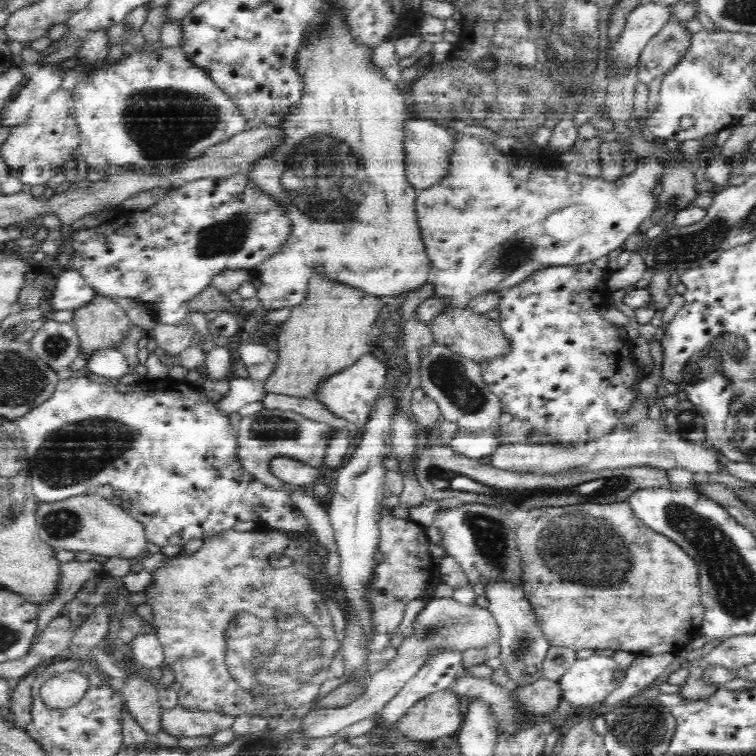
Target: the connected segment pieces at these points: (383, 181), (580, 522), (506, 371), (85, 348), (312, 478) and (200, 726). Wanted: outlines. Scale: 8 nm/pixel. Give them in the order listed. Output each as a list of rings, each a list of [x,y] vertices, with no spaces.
[[[333,18],[333,30],[328,36],[314,36],[300,50],[297,57],[297,72],[304,76],[303,94],[295,105],[292,105],[284,115],[282,126],[286,126],[286,146],[280,150],[274,150],[272,154],[266,154],[266,158],[255,161],[248,169],[248,174],[263,191],[268,192],[273,198],[285,199],[285,210],[288,211],[292,222],[293,232],[289,240],[282,245],[280,251],[273,254],[260,265],[255,266],[252,276],[260,279],[261,286],[257,289],[257,297],[260,304],[268,311],[288,308],[301,303],[307,295],[307,286],[310,277],[313,275],[326,275],[339,283],[362,289],[368,294],[383,297],[386,300],[405,296],[407,293],[416,292],[426,282],[432,270],[430,259],[427,257],[425,244],[421,239],[419,225],[417,224],[416,197],[415,189],[406,178],[406,163],[403,152],[403,121],[408,118],[404,102],[406,101],[405,90],[399,84],[392,84],[381,73],[376,65],[371,63],[372,53],[370,50],[356,46],[350,40],[350,33],[344,29],[344,22],[340,18]]]
[[[588,502],[586,504],[572,504],[572,506],[544,506],[532,508],[528,511],[526,519],[518,524],[515,530],[515,541],[522,555],[522,571],[524,596],[532,605],[532,611],[536,615],[536,621],[540,629],[544,631],[546,639],[551,646],[558,646],[572,650],[583,648],[612,650],[625,650],[635,653],[637,656],[659,655],[664,653],[678,653],[682,650],[688,640],[693,640],[701,630],[701,624],[705,608],[701,603],[701,586],[699,583],[699,571],[692,559],[673,540],[667,536],[660,535],[649,526],[646,526],[635,514],[629,503],[614,502],[614,504],[597,504]]]
[[[588,262],[585,265],[576,266],[550,266],[549,269],[543,269],[541,272],[535,273],[528,281],[522,282],[517,288],[509,289],[508,292],[502,292],[498,303],[500,311],[499,323],[506,337],[510,339],[513,349],[510,350],[505,357],[490,358],[486,361],[480,361],[481,375],[485,383],[490,387],[492,393],[498,396],[502,403],[503,412],[508,412],[514,418],[518,418],[524,422],[533,424],[533,429],[538,434],[543,434],[552,439],[551,443],[554,446],[578,446],[580,443],[585,443],[587,440],[599,438],[600,435],[607,434],[608,431],[614,430],[618,423],[622,420],[622,415],[631,407],[631,402],[635,396],[640,393],[635,392],[638,389],[635,376],[638,368],[633,353],[628,350],[629,342],[624,338],[619,337],[619,326],[606,321],[600,315],[602,308],[607,308],[610,304],[608,296],[610,296],[610,288],[607,285],[607,280],[611,271],[600,269]]]
[[[97,293],[90,305],[75,310],[72,322],[76,322],[75,333],[78,334],[79,350],[82,350],[86,360],[103,349],[117,349],[135,324],[126,315],[126,311],[114,301],[114,298],[103,297]]]
[[[286,456],[274,458],[270,462],[270,471],[280,481],[300,488],[305,485],[313,486],[318,483],[320,478],[320,472],[316,467],[308,466],[308,464],[303,464]]]
[[[175,707],[164,710],[161,716],[161,728],[168,734],[180,738],[214,735],[234,724],[235,716],[217,711],[187,710]]]

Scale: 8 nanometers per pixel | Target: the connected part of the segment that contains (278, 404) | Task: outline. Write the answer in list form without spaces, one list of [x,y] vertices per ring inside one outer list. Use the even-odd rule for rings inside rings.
[[[268,393],[262,400],[263,408],[270,410],[279,408],[280,410],[291,410],[301,414],[303,418],[320,422],[330,427],[343,429],[348,425],[344,419],[334,416],[321,402],[310,397],[294,397],[276,393]]]

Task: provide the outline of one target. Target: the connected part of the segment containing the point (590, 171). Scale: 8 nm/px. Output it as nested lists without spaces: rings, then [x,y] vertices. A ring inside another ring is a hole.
[[[578,139],[566,152],[561,153],[563,169],[587,177],[601,176],[599,146],[603,139]]]

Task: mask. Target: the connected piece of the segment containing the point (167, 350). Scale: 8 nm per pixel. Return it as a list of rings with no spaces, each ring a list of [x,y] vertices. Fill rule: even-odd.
[[[156,320],[157,325],[149,332],[155,338],[158,347],[164,354],[177,355],[194,343],[197,330],[193,325],[168,325]]]

